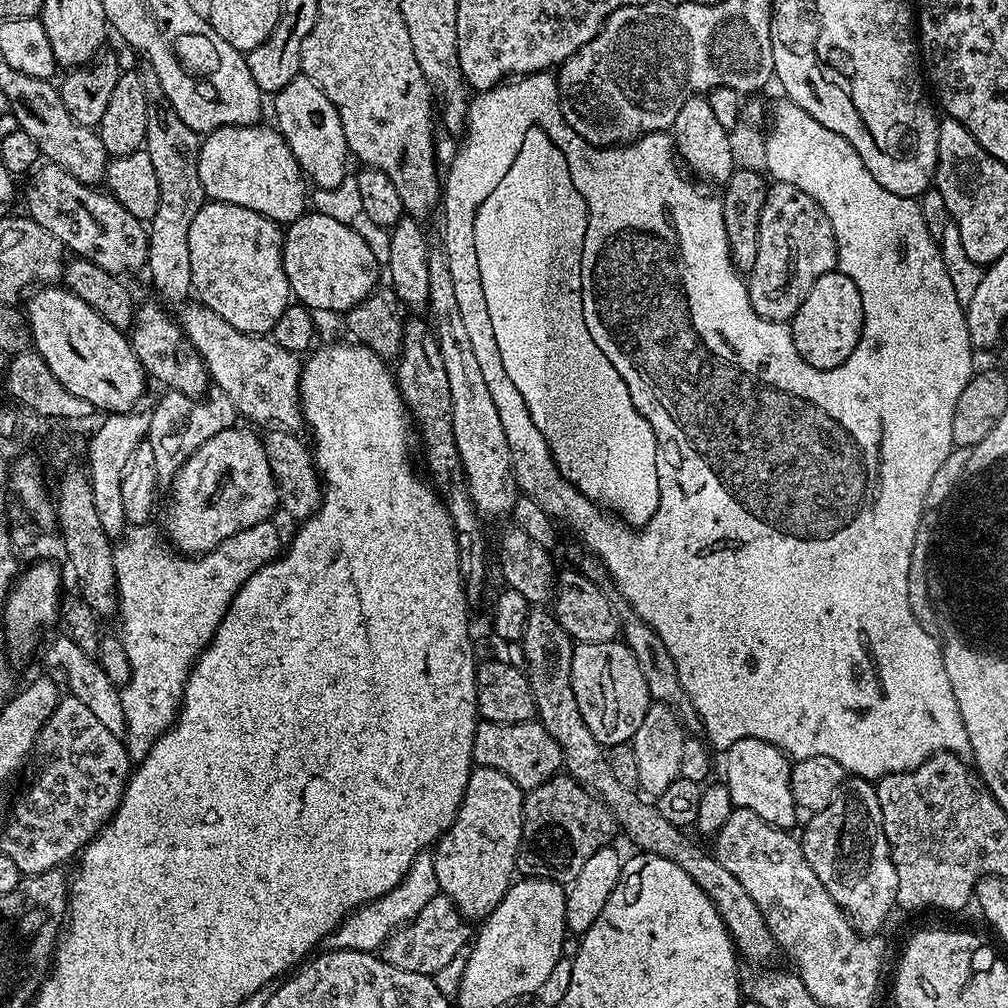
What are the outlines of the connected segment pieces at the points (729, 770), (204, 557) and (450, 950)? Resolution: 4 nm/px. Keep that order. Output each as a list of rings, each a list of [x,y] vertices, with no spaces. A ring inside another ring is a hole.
[[[742,738],[738,742],[734,742],[734,746],[730,746],[726,750],[725,756],[728,757],[724,760],[724,776],[722,776],[722,780],[729,788],[733,805],[758,814],[758,818],[762,818],[767,824],[775,828],[795,829],[798,805],[797,793],[794,791],[794,764],[789,757],[784,755],[783,750],[762,738]]]
[[[265,522],[250,526],[238,534],[222,541],[213,552],[205,552],[195,558],[185,558],[171,551],[163,552],[152,544],[132,540],[129,544],[116,544],[112,549],[116,567],[116,594],[118,597],[118,637],[124,644],[132,673],[129,681],[120,688],[120,701],[124,711],[124,736],[130,760],[139,762],[150,754],[153,744],[173,727],[180,710],[180,699],[184,697],[184,686],[192,665],[208,647],[206,638],[211,640],[224,620],[228,607],[245,582],[263,566],[276,559],[280,548],[280,532]]]
[[[437,894],[431,898],[430,902],[426,902],[426,906],[422,907],[421,912],[414,919],[403,927],[397,928],[384,941],[382,959],[398,970],[433,977],[456,954],[465,951],[470,940],[467,926],[469,927],[465,917],[460,915],[452,899],[449,896]],[[464,943],[466,944],[464,945]]]

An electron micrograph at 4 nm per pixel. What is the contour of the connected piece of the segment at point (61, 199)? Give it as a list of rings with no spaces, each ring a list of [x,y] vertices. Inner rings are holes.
[[[44,166],[40,173],[32,180],[28,188],[27,215],[37,220],[41,226],[54,238],[58,238],[69,253],[75,254],[81,260],[89,260],[97,264],[102,270],[113,274],[120,272],[136,272],[148,263],[148,233],[145,221],[134,218],[130,210],[126,210],[107,191],[91,184],[78,182],[66,170],[55,166]]]

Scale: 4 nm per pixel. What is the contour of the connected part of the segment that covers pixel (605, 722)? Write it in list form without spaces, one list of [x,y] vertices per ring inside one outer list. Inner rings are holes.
[[[619,639],[601,644],[577,643],[572,650],[572,685],[578,710],[599,744],[627,744],[642,725],[650,705],[638,658]]]

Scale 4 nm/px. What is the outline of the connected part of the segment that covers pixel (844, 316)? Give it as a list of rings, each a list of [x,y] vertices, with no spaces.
[[[842,271],[827,272],[814,282],[810,294],[802,302],[802,306],[796,311],[796,315],[790,321],[794,346],[798,354],[810,366],[815,368],[837,368],[846,363],[850,354],[858,346],[860,341],[860,331],[864,325],[864,293],[858,290],[854,281]]]

